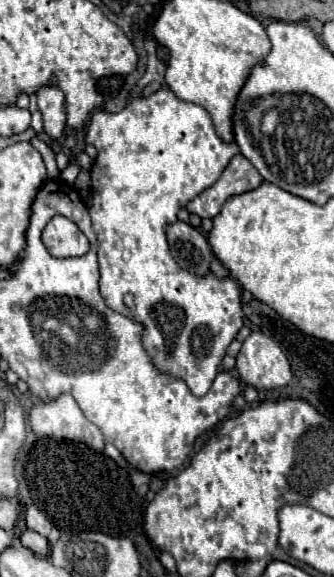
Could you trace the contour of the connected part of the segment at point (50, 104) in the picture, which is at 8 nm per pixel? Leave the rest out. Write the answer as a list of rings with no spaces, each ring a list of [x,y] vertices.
[[[43,86],[37,92],[39,98],[39,110],[43,114],[43,126],[45,134],[59,140],[65,134],[65,120],[67,120],[67,110],[65,110],[65,96],[59,88],[55,86]]]

